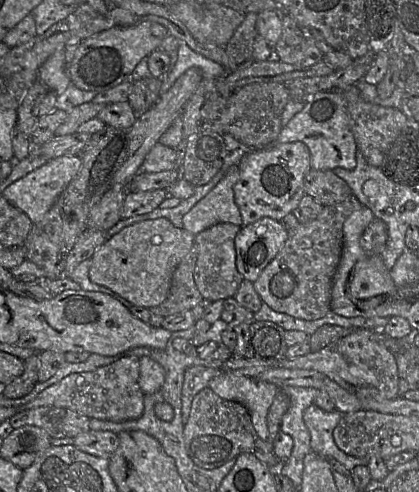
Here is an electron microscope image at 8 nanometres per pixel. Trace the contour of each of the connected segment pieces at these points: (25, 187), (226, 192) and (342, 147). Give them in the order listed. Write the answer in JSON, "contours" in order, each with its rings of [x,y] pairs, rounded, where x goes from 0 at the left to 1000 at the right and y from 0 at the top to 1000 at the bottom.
{"contours":[[[[186,315],[146,317],[115,325],[98,339],[24,374],[5,396],[24,415],[55,429],[84,455],[103,445],[141,396],[184,356],[191,339],[193,323]]],[[[570,337],[549,339],[506,386],[437,439],[437,463],[468,478],[520,453],[580,459],[558,407],[558,376],[570,358]]],[[[804,183],[771,185],[733,201],[723,222],[711,228],[666,270],[656,293],[723,289],[740,307],[742,339],[749,346],[795,346],[819,341],[842,346],[850,339],[852,293],[835,260],[826,207]]]]}

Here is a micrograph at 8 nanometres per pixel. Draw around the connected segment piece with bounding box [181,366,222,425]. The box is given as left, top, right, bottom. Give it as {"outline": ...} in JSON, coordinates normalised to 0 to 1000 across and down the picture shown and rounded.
{"outline":[[[458,744],[442,754],[434,787],[434,856],[444,862],[461,809],[487,789],[496,789],[504,770],[530,756],[523,748]]]}

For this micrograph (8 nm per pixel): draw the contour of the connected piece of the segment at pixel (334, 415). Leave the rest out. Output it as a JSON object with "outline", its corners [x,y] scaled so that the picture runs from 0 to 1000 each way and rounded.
{"outline":[[[745,821],[726,835],[723,854],[740,878],[742,913],[771,931],[804,935],[833,957],[857,945],[876,947],[881,933],[850,931],[821,921],[797,896],[795,878],[816,843],[802,831],[778,837],[754,821]]]}

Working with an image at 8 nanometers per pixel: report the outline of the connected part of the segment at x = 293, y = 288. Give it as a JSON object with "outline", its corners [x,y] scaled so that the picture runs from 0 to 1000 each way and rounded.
{"outline":[[[840,394],[814,413],[773,419],[747,447],[687,467],[687,482],[659,522],[604,573],[630,616],[666,636],[726,650],[757,650],[790,628],[790,593],[819,504],[819,459],[831,441],[864,421]]]}

